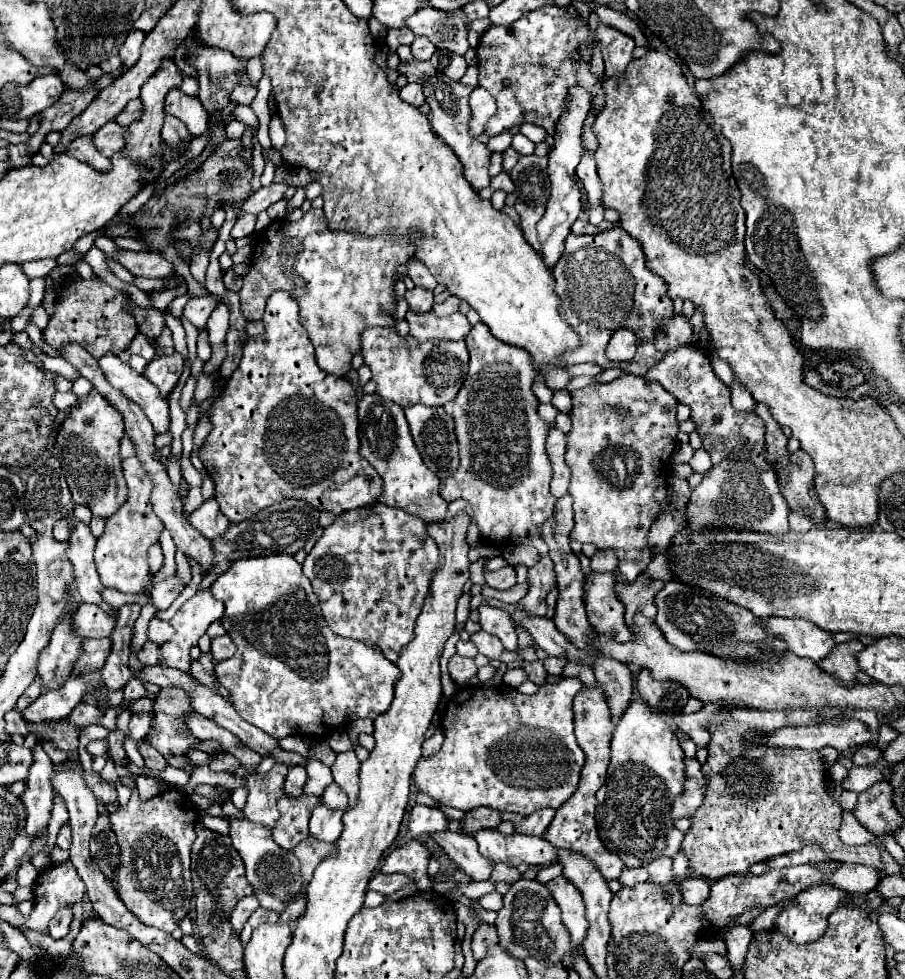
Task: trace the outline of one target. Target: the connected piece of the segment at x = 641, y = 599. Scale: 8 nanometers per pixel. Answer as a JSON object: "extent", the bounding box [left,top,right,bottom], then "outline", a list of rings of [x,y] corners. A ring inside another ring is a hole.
{"extent":[616,575,664,633],"outline":[[[638,575],[638,579],[632,585],[622,583],[622,579],[620,579],[620,587],[618,587],[616,595],[626,607],[626,625],[632,633],[636,631],[634,617],[638,613],[648,617],[650,621],[656,619],[654,599],[656,599],[658,591],[662,591],[662,587],[664,587],[664,581],[654,581],[654,579],[648,579],[646,575]]]}

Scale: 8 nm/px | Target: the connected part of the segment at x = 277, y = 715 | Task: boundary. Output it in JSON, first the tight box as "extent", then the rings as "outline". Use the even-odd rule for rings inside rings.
{"extent":[210,553,400,739],"outline":[[[280,553],[234,561],[230,569],[214,581],[210,593],[224,603],[226,611],[220,621],[238,647],[230,659],[214,667],[214,673],[220,685],[230,691],[232,705],[244,721],[260,727],[274,739],[282,739],[298,727],[336,725],[338,729],[360,717],[376,719],[376,715],[382,715],[390,707],[394,683],[396,677],[400,677],[398,667],[384,659],[380,647],[340,637],[328,629],[312,585],[292,555]]]}

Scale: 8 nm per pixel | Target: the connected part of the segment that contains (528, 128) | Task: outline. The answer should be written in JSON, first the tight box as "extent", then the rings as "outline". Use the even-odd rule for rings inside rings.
{"extent":[520,123,546,143],"outline":[[[522,123],[520,125],[520,133],[526,135],[534,143],[540,143],[540,141],[546,139],[546,131],[542,127],[538,127],[538,125],[532,125],[532,123]]]}

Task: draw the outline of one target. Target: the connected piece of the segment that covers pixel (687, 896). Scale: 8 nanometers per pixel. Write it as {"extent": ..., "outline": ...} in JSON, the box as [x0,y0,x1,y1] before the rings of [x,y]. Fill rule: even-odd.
{"extent":[680,877,710,905],"outline":[[[688,877],[680,881],[682,889],[682,901],[686,905],[702,905],[710,895],[710,883],[700,877]]]}

